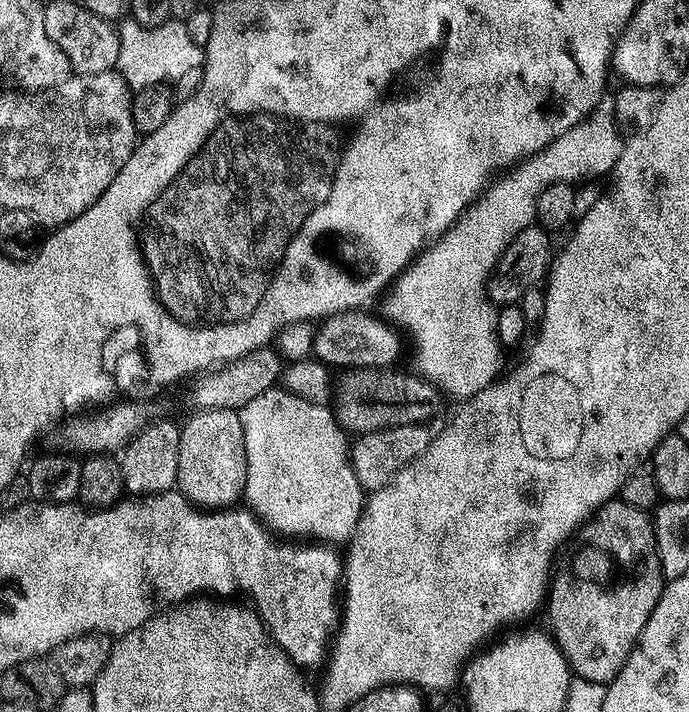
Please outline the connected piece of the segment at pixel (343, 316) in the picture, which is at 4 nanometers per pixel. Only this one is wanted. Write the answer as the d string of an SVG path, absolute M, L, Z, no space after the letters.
M353 310L329 316L319 325L312 351L315 359L328 365L329 369L343 370L388 370L400 356L401 333L387 319L367 316L367 311Z

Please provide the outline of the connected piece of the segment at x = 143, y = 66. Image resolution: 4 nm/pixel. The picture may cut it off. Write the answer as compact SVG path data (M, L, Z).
M124 18L119 21L118 35L120 45L116 68L120 77L128 83L129 89L168 86L171 80L180 80L183 76L190 75L192 71L195 73L201 67L201 45L196 44L194 38L190 38L187 23L175 18L153 28L142 26L137 20Z

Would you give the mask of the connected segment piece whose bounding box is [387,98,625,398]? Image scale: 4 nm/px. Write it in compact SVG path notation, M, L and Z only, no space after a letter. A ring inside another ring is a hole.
M605 98L596 105L596 109L581 124L576 124L566 134L559 136L550 147L543 148L538 155L531 156L525 162L518 164L502 178L505 180L500 182L498 180L468 211L460 216L459 220L452 223L439 240L425 247L417 255L411 267L395 281L391 289L391 292L393 291L392 302L388 306L389 314L387 315L401 329L406 328L412 334L416 342L416 360L421 368L419 371L442 393L467 398L477 396L482 390L497 383L501 375L502 349L500 341L496 339L497 309L486 295L488 277L496 269L500 256L506 250L506 246L510 246L513 238L522 234L522 230L533 227L536 218L536 203L542 190L546 190L546 186L555 184L576 186L581 182L592 182L600 178L596 176L607 177L622 154L624 142L622 129L616 123L612 100Z

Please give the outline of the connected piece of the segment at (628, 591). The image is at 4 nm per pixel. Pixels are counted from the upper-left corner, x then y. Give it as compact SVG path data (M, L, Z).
M618 498L608 500L580 525L563 552L564 557L555 561L546 589L546 609L548 620L552 623L550 632L560 652L568 659L569 669L579 679L606 686L615 678L618 670L622 670L626 658L636 647L636 640L642 634L665 586L656 558L649 513Z

